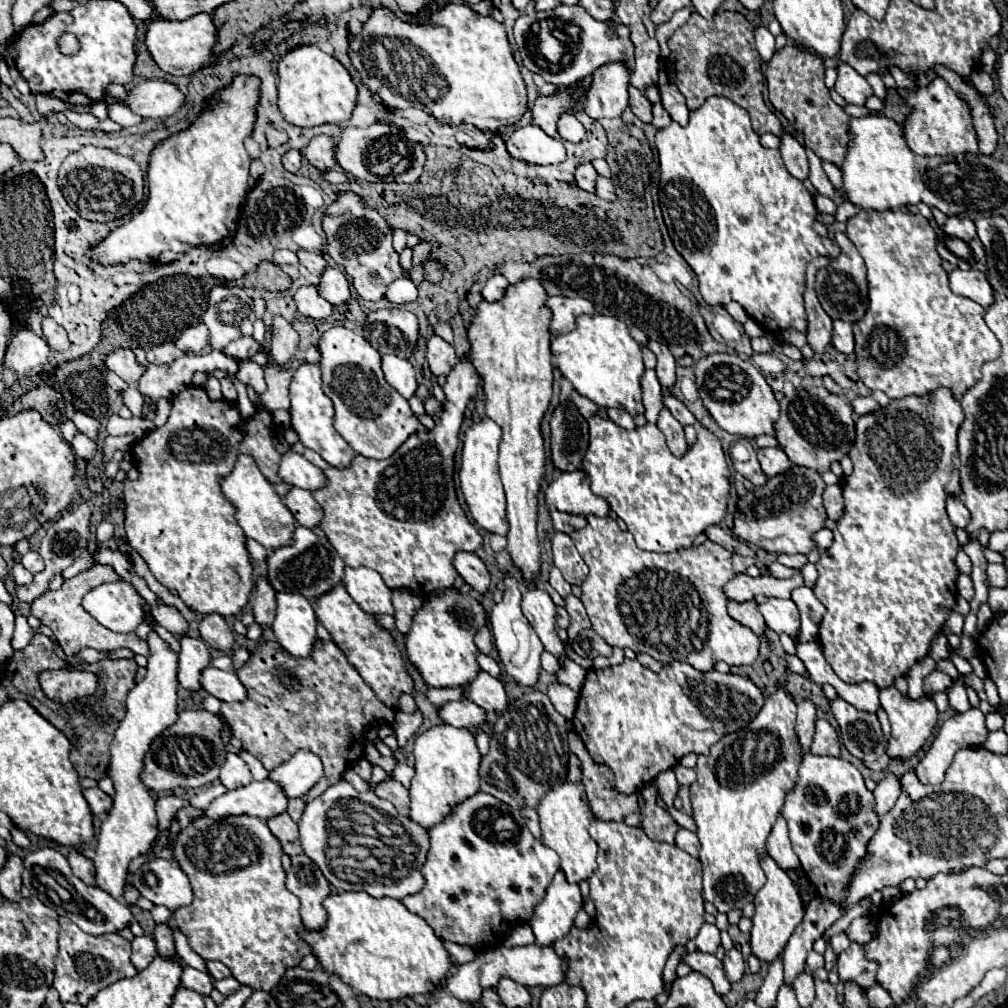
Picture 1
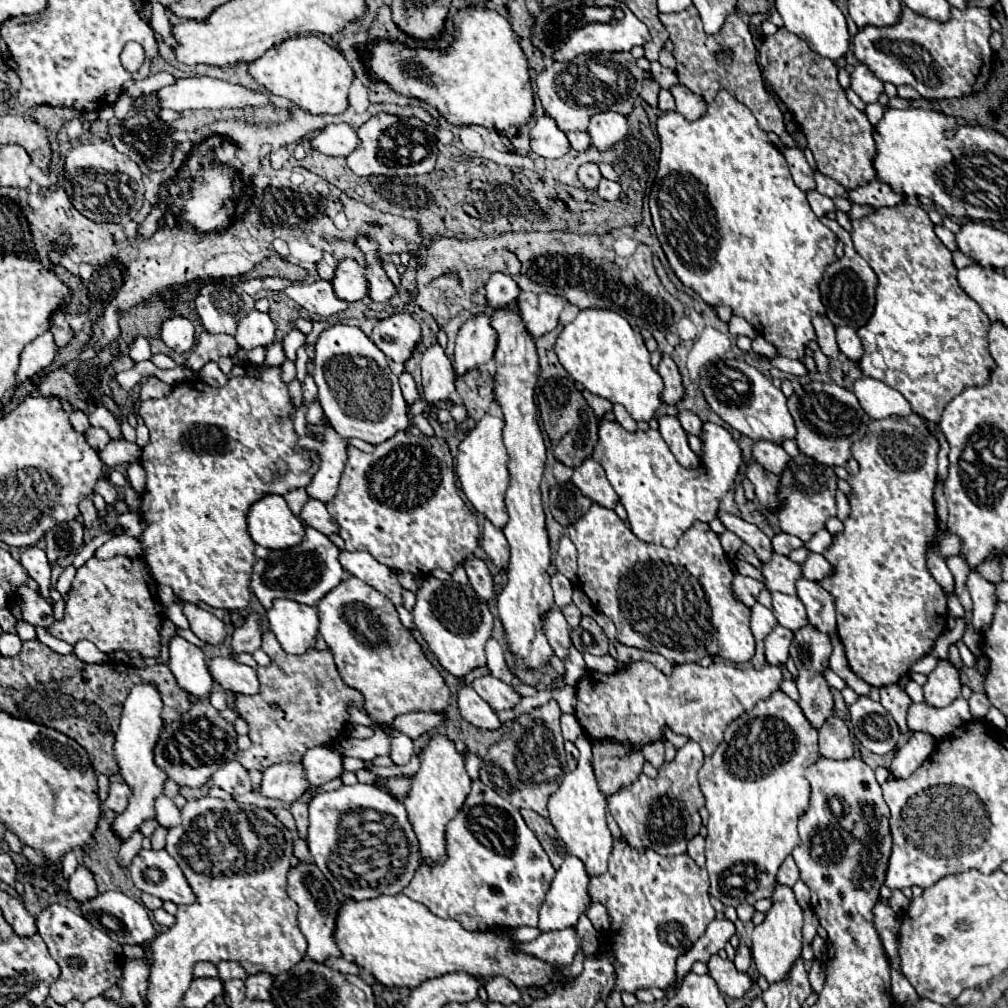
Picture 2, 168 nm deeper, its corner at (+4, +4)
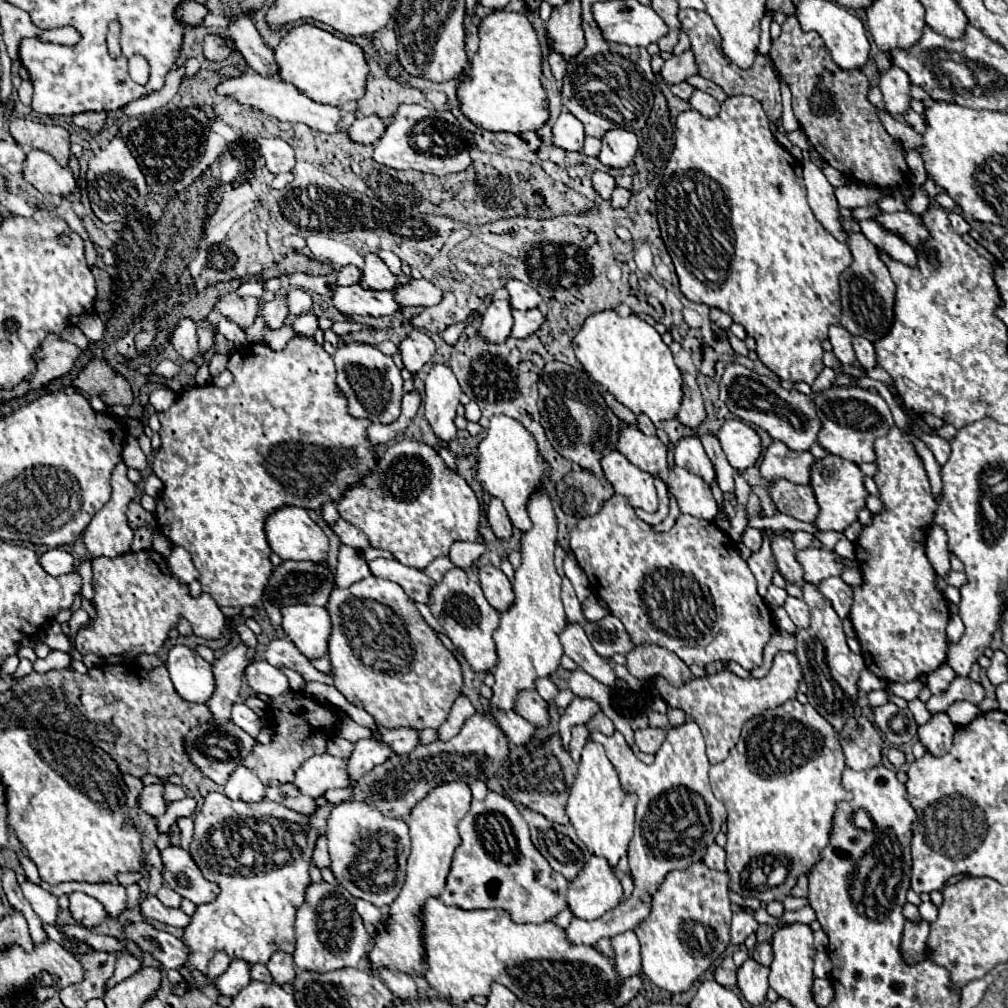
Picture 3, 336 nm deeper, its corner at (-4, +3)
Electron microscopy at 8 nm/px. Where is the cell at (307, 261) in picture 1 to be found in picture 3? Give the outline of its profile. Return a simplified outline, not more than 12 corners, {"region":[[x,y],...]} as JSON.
{"region":[[355,265],[337,271],[337,285],[359,283],[361,271]]}

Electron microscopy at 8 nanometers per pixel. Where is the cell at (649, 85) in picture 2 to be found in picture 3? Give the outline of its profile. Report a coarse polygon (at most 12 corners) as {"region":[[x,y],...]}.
{"region":[[691,51],[667,59],[661,77],[669,87],[697,73]]}

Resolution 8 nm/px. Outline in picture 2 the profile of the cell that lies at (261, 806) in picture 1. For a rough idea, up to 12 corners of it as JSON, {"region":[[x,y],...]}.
{"region":[[275,764],[263,772],[261,796],[293,804],[309,790],[305,768]]}

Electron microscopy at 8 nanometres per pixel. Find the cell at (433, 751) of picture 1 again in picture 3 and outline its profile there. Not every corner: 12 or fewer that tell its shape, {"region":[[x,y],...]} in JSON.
{"region":[[441,783],[409,813],[407,881],[369,953],[417,977],[419,911],[437,897],[471,789]]}

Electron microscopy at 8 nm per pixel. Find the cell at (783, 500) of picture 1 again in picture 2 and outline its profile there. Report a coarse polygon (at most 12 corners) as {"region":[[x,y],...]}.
{"region":[[805,454],[781,474],[779,530],[809,542],[837,514],[837,474]]}

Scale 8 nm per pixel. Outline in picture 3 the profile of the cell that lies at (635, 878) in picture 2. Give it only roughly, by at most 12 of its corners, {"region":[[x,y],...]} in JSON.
{"region":[[675,869],[635,927],[641,971],[687,991],[729,947],[727,873]]}

